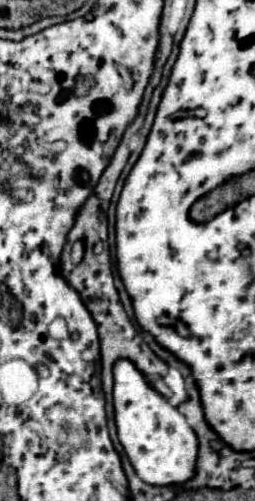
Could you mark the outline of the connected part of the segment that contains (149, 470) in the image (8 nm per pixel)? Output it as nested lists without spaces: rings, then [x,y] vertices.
[[[118,359],[114,363],[114,413],[118,439],[142,481],[150,485],[172,485],[184,483],[194,475],[198,455],[198,439],[194,429],[128,359]]]

